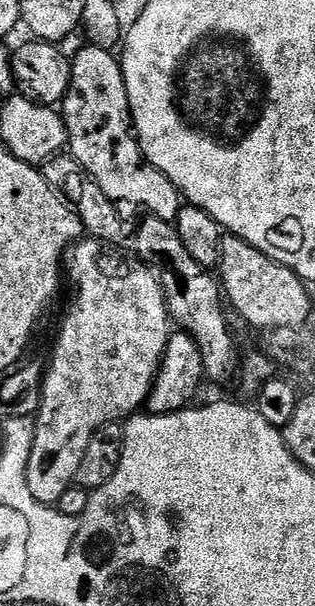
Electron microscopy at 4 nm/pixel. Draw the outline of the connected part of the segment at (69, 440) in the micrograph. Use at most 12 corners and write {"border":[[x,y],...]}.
{"border":[[84,237],[40,388],[28,488],[59,504],[92,439],[147,404],[159,274]]}

